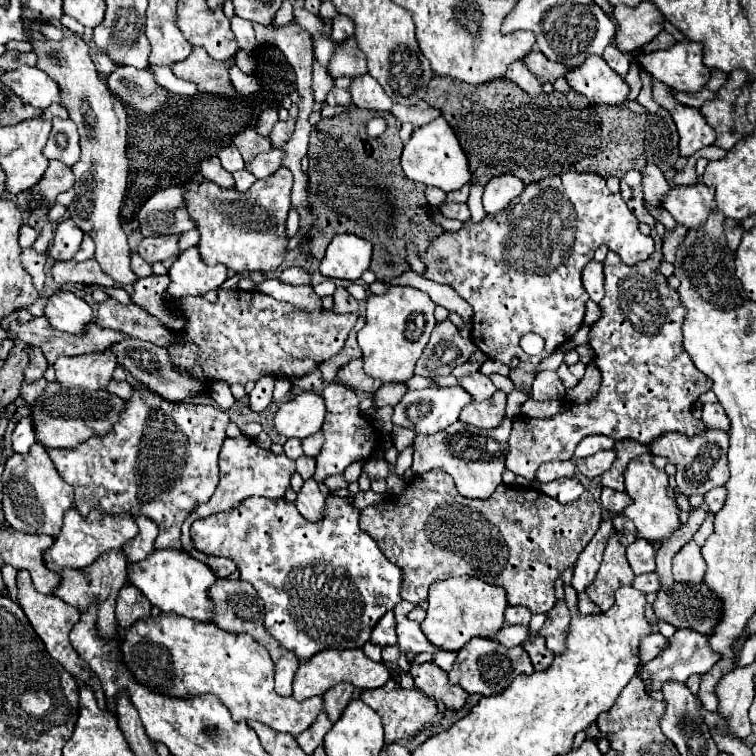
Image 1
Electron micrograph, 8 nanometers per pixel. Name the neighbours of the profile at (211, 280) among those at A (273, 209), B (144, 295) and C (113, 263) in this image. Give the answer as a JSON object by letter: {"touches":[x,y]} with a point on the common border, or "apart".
{"A":{"touches":[205,261]},"B":{"touches":[169,282]},"C":"apart"}

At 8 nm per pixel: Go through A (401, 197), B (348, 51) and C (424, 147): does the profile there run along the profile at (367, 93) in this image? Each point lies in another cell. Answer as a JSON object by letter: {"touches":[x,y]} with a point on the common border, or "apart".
{"A":{"touches":[369,109]},"B":{"touches":[359,75]},"C":"apart"}

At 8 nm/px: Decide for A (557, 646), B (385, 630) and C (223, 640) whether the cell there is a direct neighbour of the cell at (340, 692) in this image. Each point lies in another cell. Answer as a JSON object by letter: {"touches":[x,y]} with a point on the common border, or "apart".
{"A":"apart","B":"apart","C":{"touches":[324,703]}}

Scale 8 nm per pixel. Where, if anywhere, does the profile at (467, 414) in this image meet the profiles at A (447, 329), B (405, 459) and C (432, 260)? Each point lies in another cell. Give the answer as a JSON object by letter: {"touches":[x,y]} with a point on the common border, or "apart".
{"A":"apart","B":"apart","C":{"touches":[506,405]}}

